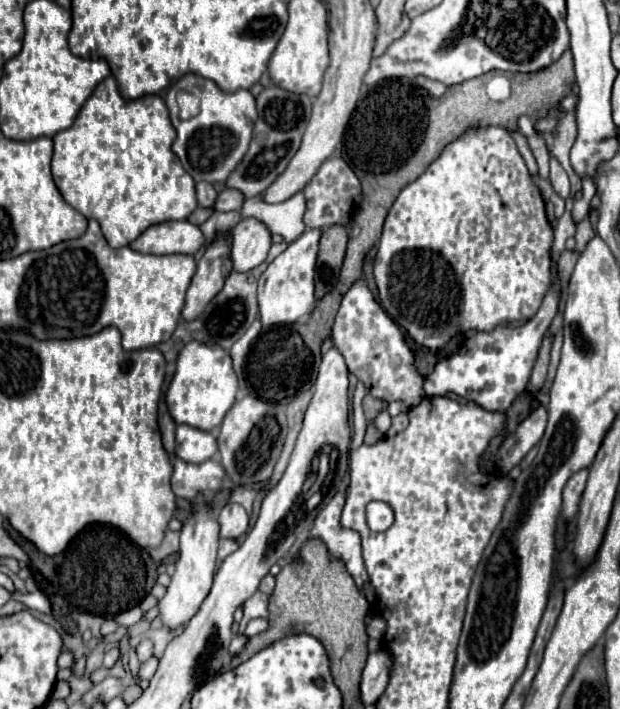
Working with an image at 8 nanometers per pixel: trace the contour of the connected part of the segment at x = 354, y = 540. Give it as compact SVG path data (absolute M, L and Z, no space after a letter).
M347 489L337 493L323 507L319 517L315 519L315 525L309 531L309 539L323 541L327 551L345 563L355 585L359 587L359 591L363 591L363 587L369 583L369 577L365 573L361 559L361 537L352 529L339 529L339 513L343 511L345 499L347 499Z

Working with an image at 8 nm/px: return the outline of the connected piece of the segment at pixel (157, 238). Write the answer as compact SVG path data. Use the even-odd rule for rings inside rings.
M167 221L143 231L131 247L141 253L195 255L205 243L203 231L189 221Z

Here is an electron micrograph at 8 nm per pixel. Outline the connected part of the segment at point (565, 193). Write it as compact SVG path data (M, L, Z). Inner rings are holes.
M551 155L551 173L549 173L549 181L551 181L551 185L553 185L553 189L555 189L555 193L557 195L561 195L563 199L567 199L569 197L569 179L567 179L567 173L563 171L563 167L559 165L559 161Z

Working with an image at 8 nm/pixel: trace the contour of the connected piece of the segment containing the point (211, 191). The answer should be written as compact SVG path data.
M205 181L197 183L197 201L199 201L201 207L211 209L211 207L215 205L215 201L217 201L217 191L215 191L215 187L213 187L213 185L207 185Z

